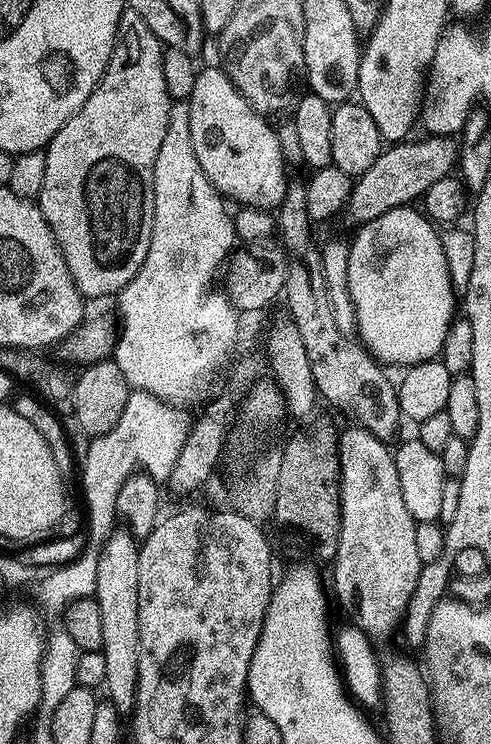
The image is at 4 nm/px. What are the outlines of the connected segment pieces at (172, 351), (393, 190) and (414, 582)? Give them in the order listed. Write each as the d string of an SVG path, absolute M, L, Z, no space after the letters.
M173 103L166 135L154 162L150 250L138 274L118 294L120 316L114 359L129 389L149 392L168 404L185 406L198 399L215 382L216 375L229 367L236 339L240 336L241 317L223 291L208 292L216 271L218 276L233 251L232 240L237 239L232 216L224 209L224 204L225 197L216 191L210 178L206 178L202 166L198 166L194 142L190 142L190 110L187 103Z
M425 135L421 139L412 138L385 147L374 166L355 177L346 207L346 215L353 220L353 225L368 224L390 210L411 205L419 201L424 191L438 182L438 178L453 175L458 164L457 141L452 136Z
M351 426L339 433L338 443L340 445L340 537L338 538L338 550L336 551L336 559L331 561L332 568L332 588L336 591L336 600L344 607L344 612L348 615L347 619L356 627L368 633L369 637L384 636L392 627L399 625L404 619L405 612L408 611L408 603L414 594L414 590L418 586L418 574L422 567L418 558L418 550L416 549L414 530L417 522L410 514L410 510L406 510L406 501L402 499L402 486L398 482L398 466L393 449L387 443L378 438L374 438L374 434L370 434L370 430L359 426Z

